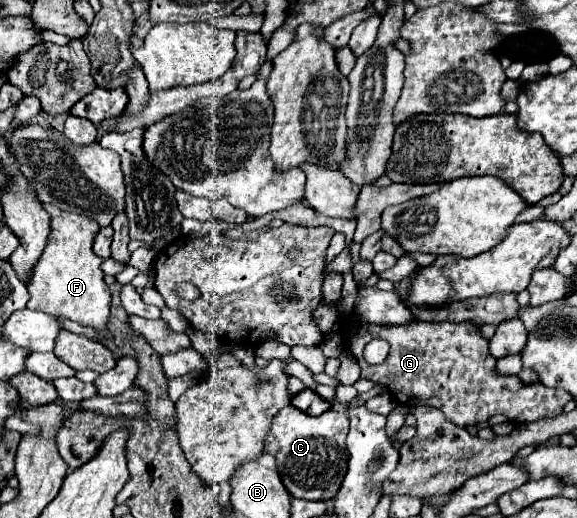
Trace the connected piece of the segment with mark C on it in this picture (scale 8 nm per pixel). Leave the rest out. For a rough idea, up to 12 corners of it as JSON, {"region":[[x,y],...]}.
{"region":[[275,413],[265,447],[291,497],[329,501],[347,415]]}

